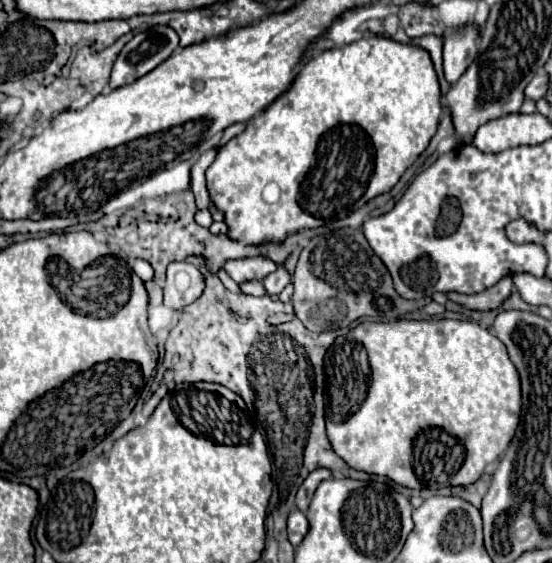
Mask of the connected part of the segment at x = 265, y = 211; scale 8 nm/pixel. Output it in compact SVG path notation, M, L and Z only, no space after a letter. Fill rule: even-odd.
M369 35L369 37L363 37L359 41L349 43L345 47L327 49L327 51L319 53L317 57L309 59L301 67L301 71L297 73L297 77L293 79L289 89L283 91L267 109L257 113L247 123L247 129L241 135L233 137L219 151L217 159L207 169L207 189L209 189L211 201L215 203L215 207L225 213L225 223L229 225L229 237L239 241L239 243L245 243L245 245L255 245L255 243L261 243L261 241L283 241L293 231L313 229L313 227L321 227L325 223L343 219L351 211L363 207L369 199L377 197L379 193L391 191L391 187L399 181L399 177L405 173L405 169L415 163L415 159L425 151L431 137L435 135L437 125L439 125L439 115L441 115L441 103L439 101L441 101L439 81L437 81L437 73L433 69L433 61L431 61L429 53L425 49L417 47L417 45L399 43L399 41L395 41L387 35ZM271 181L275 181L281 187L281 199L277 203L265 203L263 197L261 197L263 187Z

